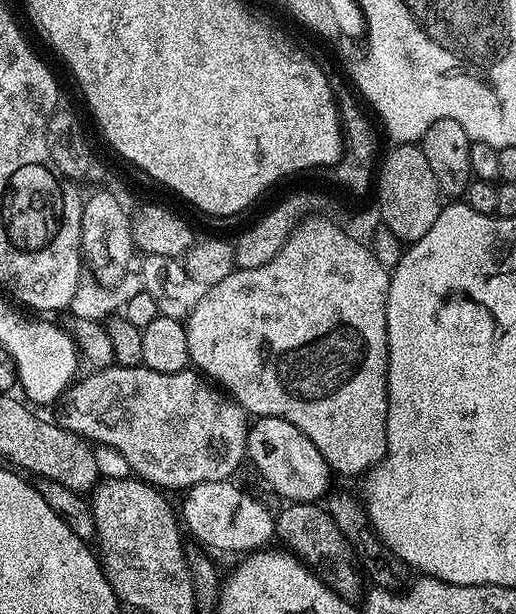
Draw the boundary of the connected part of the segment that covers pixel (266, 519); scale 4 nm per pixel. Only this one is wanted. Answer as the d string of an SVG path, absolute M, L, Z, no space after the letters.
M205 481L192 486L184 493L183 504L179 512L184 527L196 537L194 538L200 545L208 549L215 548L221 552L241 552L237 554L248 554L252 551L258 551L269 540L273 540L276 533L276 519L274 513L269 512L268 508L255 498L245 494L239 487L235 486L234 481Z

